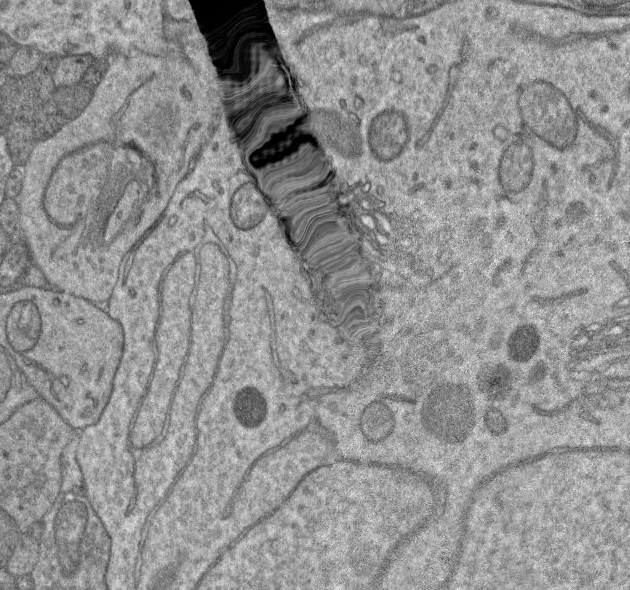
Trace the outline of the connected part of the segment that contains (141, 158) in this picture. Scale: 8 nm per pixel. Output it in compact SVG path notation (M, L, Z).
M140 50L113 52L85 109L78 116L66 121L51 136L38 139L22 167L23 180L16 197L19 207L18 233L27 243L32 262L43 272L49 288L85 298L108 312L109 299L118 281L119 268L125 254L161 217L228 106L228 87L209 60L198 59L197 56L187 56L187 59L179 55L159 56Z

